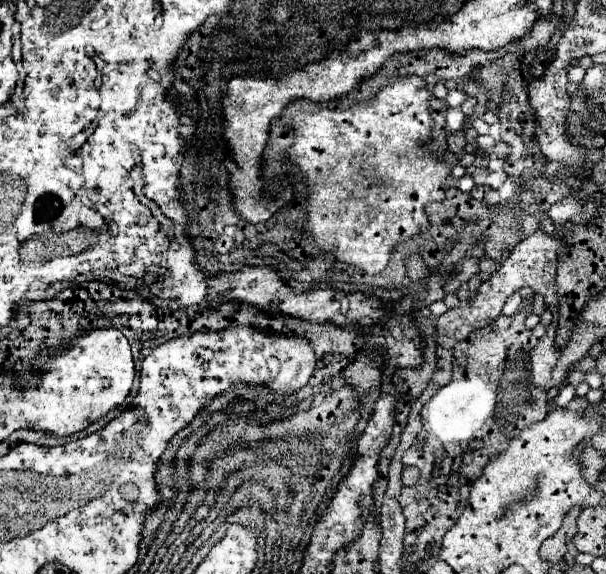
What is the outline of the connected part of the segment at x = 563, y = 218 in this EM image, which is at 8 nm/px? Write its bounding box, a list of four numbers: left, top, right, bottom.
[550,196,582,226]

